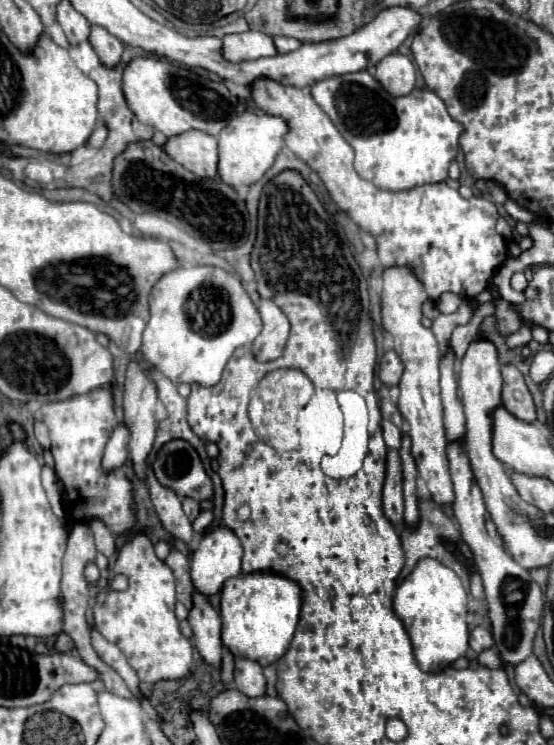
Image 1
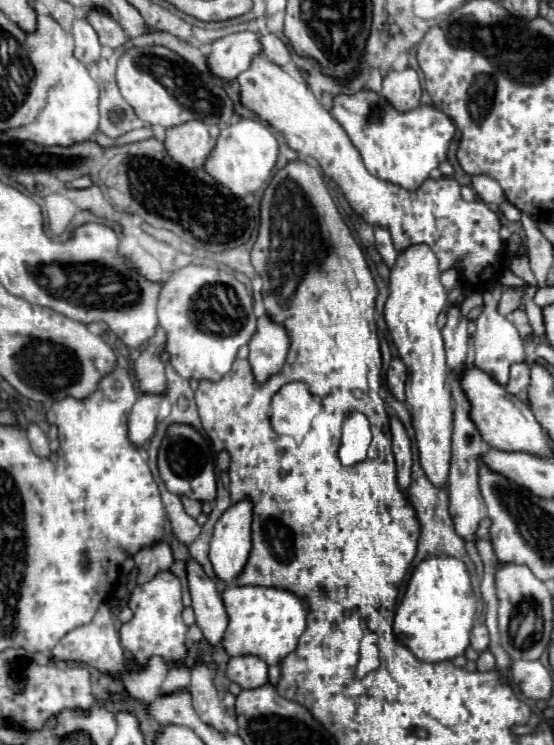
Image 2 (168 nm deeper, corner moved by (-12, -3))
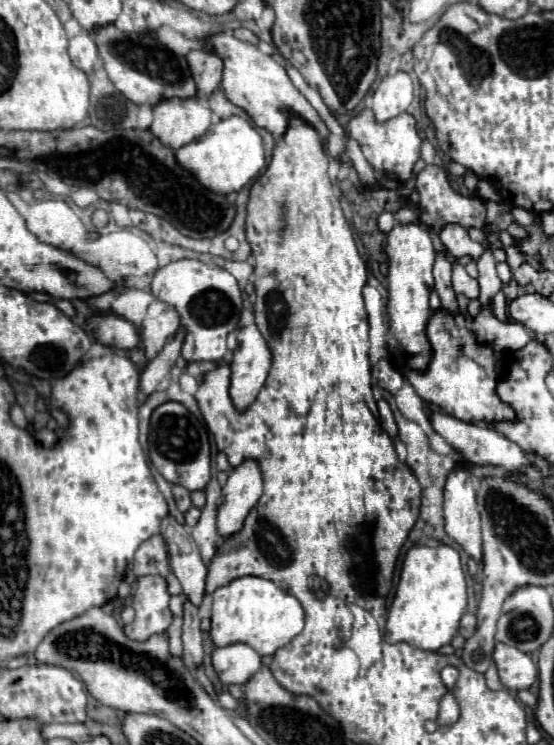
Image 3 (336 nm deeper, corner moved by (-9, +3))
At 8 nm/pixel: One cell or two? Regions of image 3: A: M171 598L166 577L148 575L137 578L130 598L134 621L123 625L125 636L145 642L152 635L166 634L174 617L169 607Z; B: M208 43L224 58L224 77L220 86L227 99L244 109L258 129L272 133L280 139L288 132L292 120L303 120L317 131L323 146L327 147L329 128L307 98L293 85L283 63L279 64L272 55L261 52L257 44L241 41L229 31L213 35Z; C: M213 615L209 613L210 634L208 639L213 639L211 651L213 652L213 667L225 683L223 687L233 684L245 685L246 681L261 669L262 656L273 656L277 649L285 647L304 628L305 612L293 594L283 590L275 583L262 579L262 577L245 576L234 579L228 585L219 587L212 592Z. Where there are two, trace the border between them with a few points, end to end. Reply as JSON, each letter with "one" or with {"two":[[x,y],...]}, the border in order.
{"A":"one","B":"one","C":{"two":[[213,648],[236,642],[244,642],[262,655]]}}

